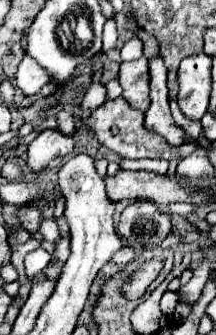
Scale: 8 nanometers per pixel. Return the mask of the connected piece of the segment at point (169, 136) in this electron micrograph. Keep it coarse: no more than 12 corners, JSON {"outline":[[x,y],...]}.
{"outline":[[156,53],[148,59],[150,107],[144,125],[180,145],[182,129],[172,121],[166,67]]}

